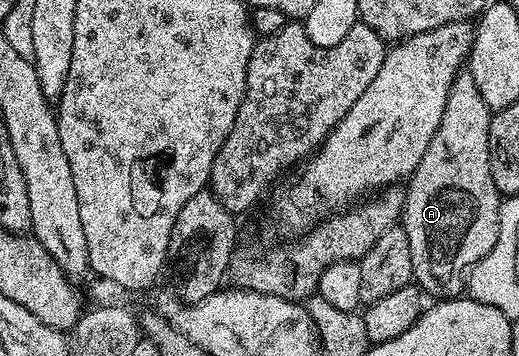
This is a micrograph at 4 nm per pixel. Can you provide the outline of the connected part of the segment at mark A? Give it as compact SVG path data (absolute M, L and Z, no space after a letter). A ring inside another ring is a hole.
M467 72L457 74L448 93L442 124L438 124L438 132L434 132L434 140L430 140L430 148L426 148L426 156L422 156L418 168L406 182L402 225L410 244L412 276L415 285L425 295L433 294L436 300L461 297L466 290L468 274L480 263L481 258L488 255L498 240L502 195L494 188L494 180L490 176L488 149L492 115L493 111L489 110L486 100L482 100L478 93L474 76Z

